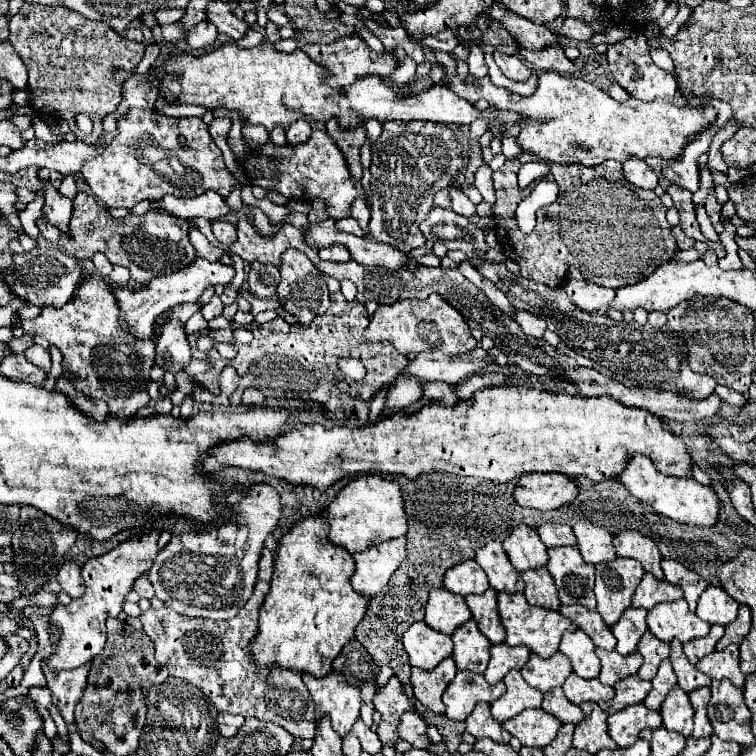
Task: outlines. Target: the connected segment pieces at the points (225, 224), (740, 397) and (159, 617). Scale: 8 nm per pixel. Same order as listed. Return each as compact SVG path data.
M228 220L212 222L212 232L218 238L218 242L222 242L224 246L230 246L236 242L236 226L230 224Z
M716 386L716 394L726 402L726 404L730 404L730 406L738 406L738 408L742 408L746 402L748 402L748 398L744 396L744 394L740 394L740 392L736 392L736 390L732 390L732 388L728 388L728 386Z
M258 580L252 596L240 608L238 616L226 622L180 616L166 606L160 610L150 608L142 612L140 622L144 632L154 640L156 660L170 670L170 676L178 676L198 686L218 710L274 722L296 738L314 740L314 704L308 688L302 682L302 674L284 668L258 668L248 650L248 642L258 632L258 608L264 602L268 588L268 582Z

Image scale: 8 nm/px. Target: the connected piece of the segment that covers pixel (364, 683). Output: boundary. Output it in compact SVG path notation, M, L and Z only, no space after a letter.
M350 640L340 656L334 660L334 670L344 674L344 678L352 684L358 686L362 692L362 700L368 704L372 702L376 694L376 676L378 676L378 666L370 658L370 654L364 650L364 646L356 640Z

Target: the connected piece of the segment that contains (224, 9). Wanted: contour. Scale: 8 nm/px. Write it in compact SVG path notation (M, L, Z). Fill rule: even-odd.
M212 2L212 4L208 4L208 8L206 8L206 20L210 24L214 24L218 28L218 32L224 32L224 34L228 34L234 40L242 38L244 32L248 30L248 24L242 22L242 20L238 20L232 14L230 4L226 4L226 2Z

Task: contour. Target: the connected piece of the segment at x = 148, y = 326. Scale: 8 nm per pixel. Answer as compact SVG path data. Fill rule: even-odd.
M196 258L190 266L170 274L170 276L160 276L152 282L148 282L146 286L138 288L138 290L128 290L128 288L118 288L114 290L118 306L120 306L120 322L122 328L130 330L136 338L148 338L152 334L154 322L156 318L170 310L176 304L184 304L184 302L198 302L200 294L204 292L204 288L208 286L228 286L234 278L234 268L222 264L220 260L216 262L208 262L204 258Z

